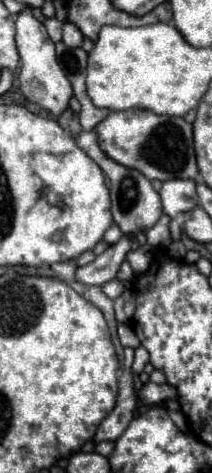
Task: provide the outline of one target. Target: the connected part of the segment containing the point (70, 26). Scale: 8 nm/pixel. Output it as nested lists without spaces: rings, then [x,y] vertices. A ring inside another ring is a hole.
[[[66,21],[64,23],[64,29],[62,29],[62,41],[64,41],[64,45],[66,47],[80,47],[82,45],[82,33],[80,33],[80,29],[74,25],[74,23],[70,23],[70,21]]]

